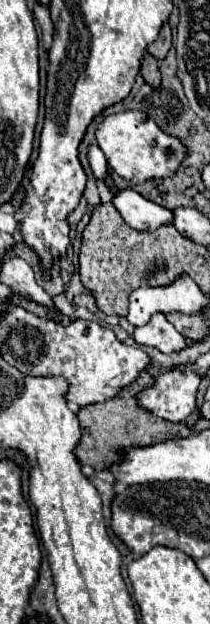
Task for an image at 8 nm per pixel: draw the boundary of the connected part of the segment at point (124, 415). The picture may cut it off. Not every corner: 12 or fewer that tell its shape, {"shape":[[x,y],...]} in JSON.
{"shape":[[141,370],[115,398],[79,408],[73,454],[103,470],[119,448],[189,436],[185,424],[149,416],[133,394]]}

